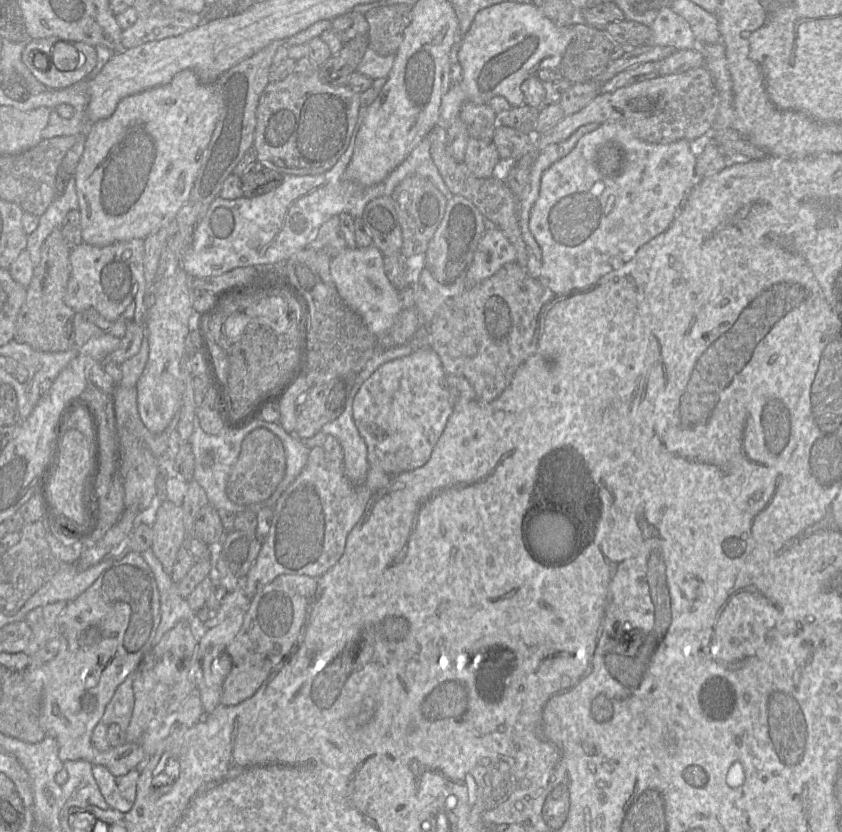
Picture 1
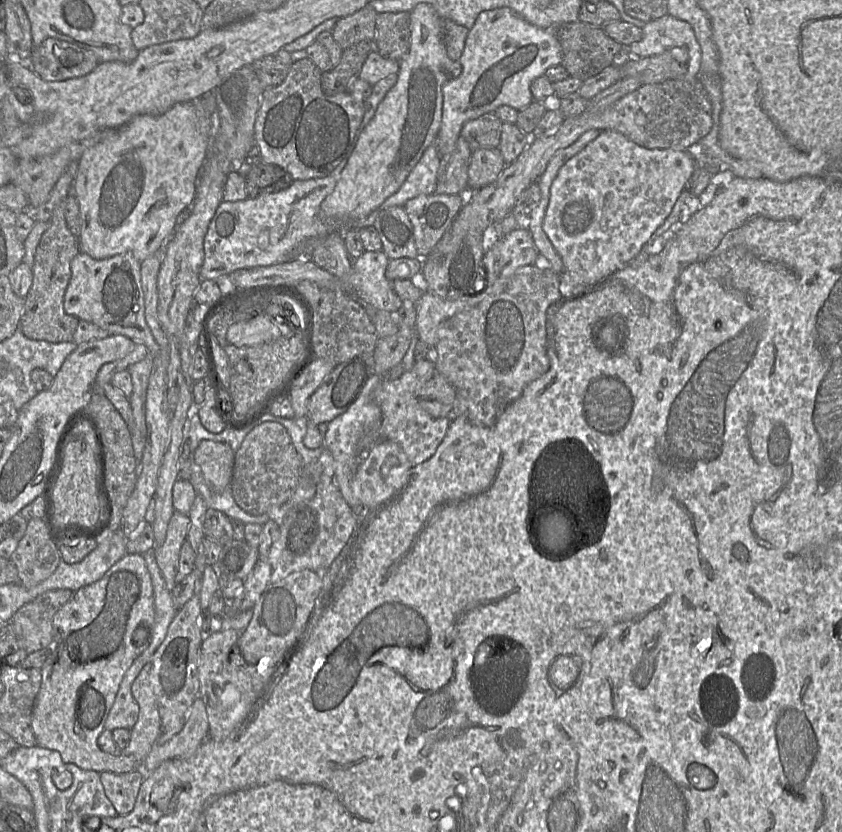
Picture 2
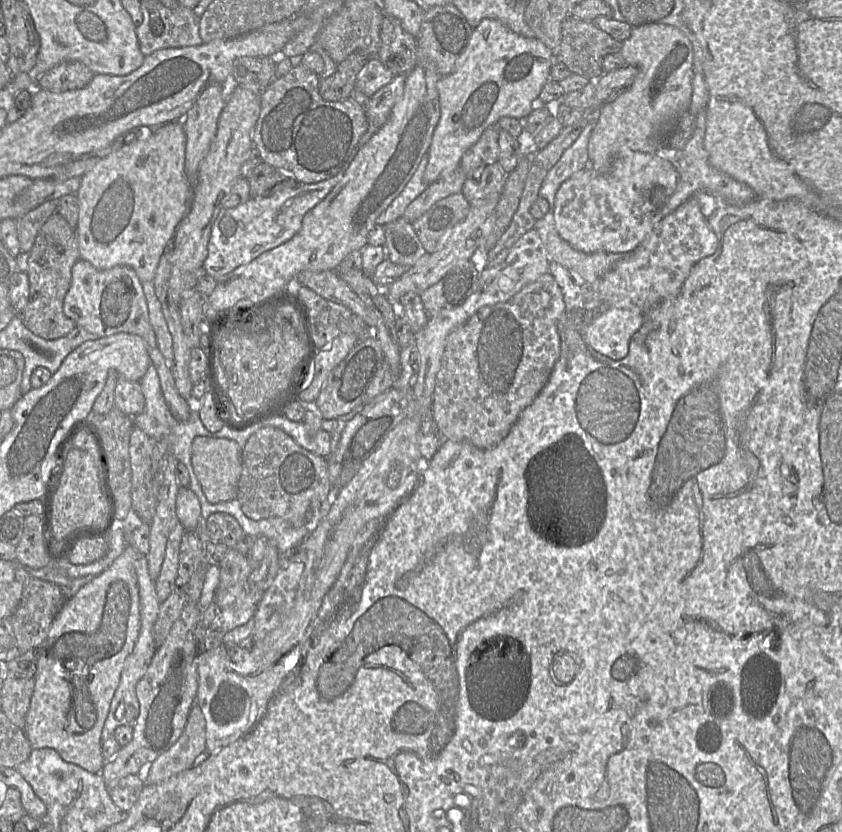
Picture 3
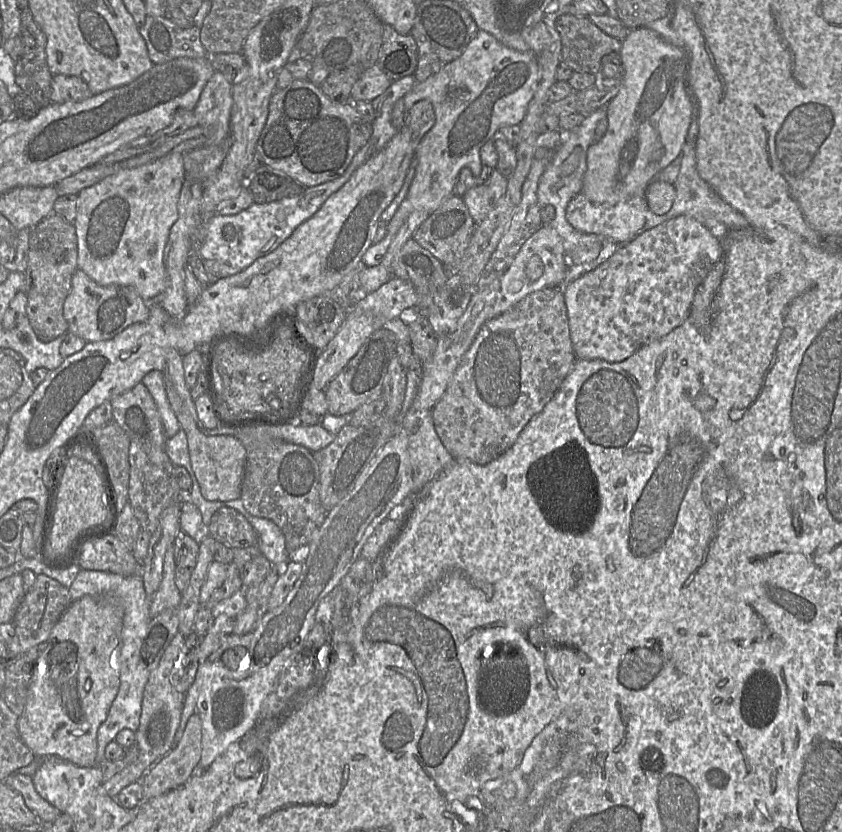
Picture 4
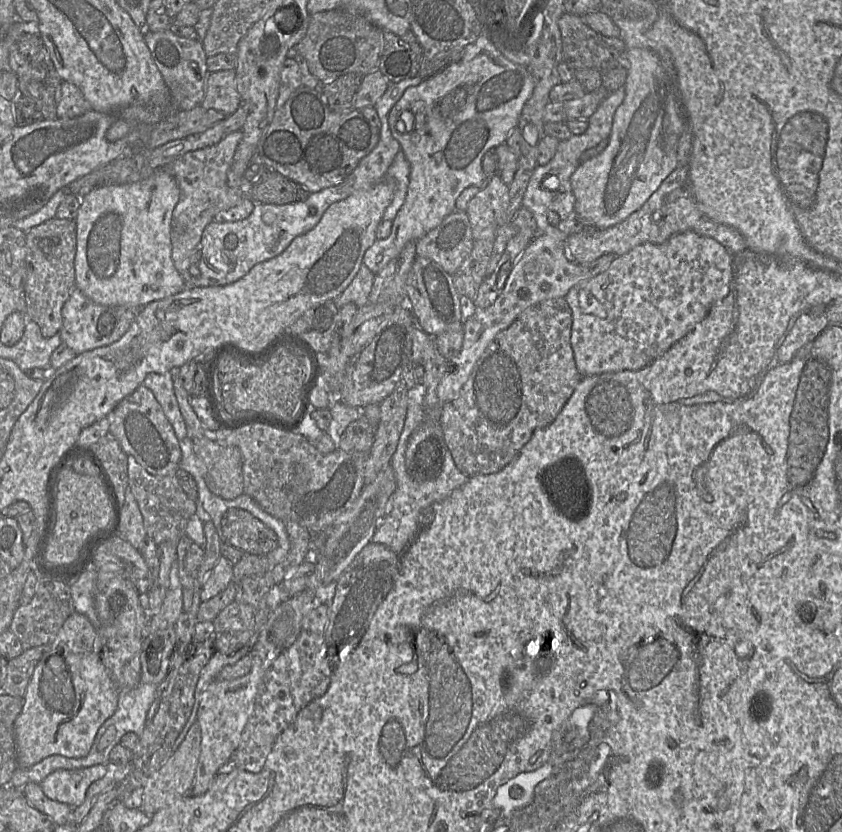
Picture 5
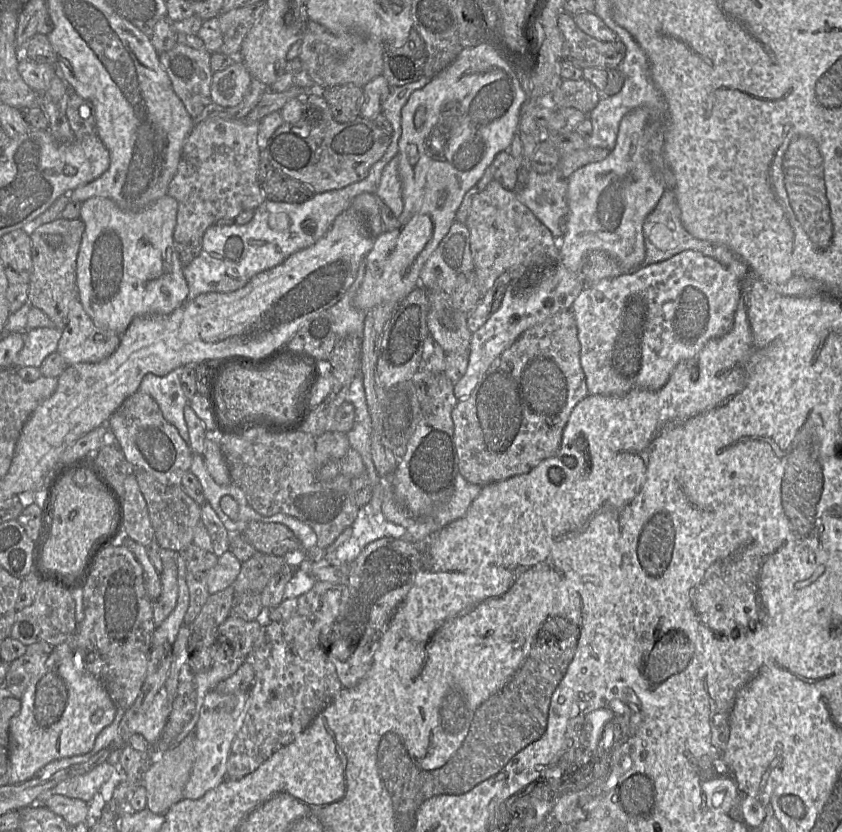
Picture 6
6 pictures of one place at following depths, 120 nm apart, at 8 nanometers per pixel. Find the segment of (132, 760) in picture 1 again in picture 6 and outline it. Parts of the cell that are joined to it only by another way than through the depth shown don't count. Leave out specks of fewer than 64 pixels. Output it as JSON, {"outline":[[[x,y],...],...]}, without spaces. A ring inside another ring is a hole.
{"outline":[[[64,642],[54,647],[43,669],[32,679],[21,709],[9,727],[9,784],[34,778],[48,763],[92,750],[100,732],[110,725],[117,707],[103,684],[84,666],[79,654]]]}

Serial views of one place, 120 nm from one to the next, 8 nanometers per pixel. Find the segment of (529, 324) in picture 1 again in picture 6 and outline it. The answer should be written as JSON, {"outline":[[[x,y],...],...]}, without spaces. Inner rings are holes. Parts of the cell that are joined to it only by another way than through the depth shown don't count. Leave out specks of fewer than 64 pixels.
{"outline":[[[566,309],[548,317],[523,332],[508,349],[491,363],[471,394],[464,399],[458,400],[452,410],[451,416],[454,425],[453,438],[460,474],[468,482],[483,487],[491,483],[504,481],[511,477],[528,473],[541,461],[553,456],[557,452],[561,443],[563,430],[573,408],[588,394],[585,375],[580,363],[580,343],[577,336],[575,317],[571,309]]]}

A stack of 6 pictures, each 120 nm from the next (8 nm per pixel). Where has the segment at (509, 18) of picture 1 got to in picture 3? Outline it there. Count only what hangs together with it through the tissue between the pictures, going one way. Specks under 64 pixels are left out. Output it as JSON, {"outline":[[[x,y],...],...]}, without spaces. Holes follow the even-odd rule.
{"outline":[[[482,19],[455,63],[454,71],[437,82],[440,119],[428,150],[424,181],[430,185],[442,173],[460,166],[461,157],[489,126],[501,117],[523,121],[537,103],[544,84],[550,80],[555,53],[535,37],[514,33],[500,21]]]}

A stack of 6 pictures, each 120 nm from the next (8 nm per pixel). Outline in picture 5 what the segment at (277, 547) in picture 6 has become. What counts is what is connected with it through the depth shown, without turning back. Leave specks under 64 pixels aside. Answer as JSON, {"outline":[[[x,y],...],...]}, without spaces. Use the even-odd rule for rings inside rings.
{"outline":[[[229,509],[221,519],[222,542],[244,554],[267,555],[277,546],[276,533],[246,510]]]}

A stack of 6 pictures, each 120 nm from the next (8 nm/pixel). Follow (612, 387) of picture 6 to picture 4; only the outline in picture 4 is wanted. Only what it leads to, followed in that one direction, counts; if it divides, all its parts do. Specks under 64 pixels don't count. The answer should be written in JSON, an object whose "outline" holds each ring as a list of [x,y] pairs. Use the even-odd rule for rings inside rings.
{"outline":[[[680,215],[667,222],[646,230],[632,239],[630,242],[620,245],[614,253],[597,266],[589,266],[576,280],[570,282],[564,290],[565,304],[570,330],[570,338],[576,359],[600,359],[607,362],[621,362],[633,355],[643,345],[666,336],[679,327],[687,318],[690,307],[698,286],[703,282],[707,274],[717,263],[721,255],[719,240],[696,219]]]}

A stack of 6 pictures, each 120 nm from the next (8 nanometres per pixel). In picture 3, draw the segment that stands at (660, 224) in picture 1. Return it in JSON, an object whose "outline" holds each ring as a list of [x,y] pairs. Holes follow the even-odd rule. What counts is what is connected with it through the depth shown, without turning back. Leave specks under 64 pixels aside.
{"outline":[[[621,150],[613,160],[607,173],[597,173],[589,166],[574,173],[558,188],[554,202],[555,228],[560,237],[576,250],[593,253],[627,253],[635,249],[663,218],[662,211],[667,206],[655,206],[651,201],[652,191],[656,187],[665,189],[670,199],[678,183],[678,171],[670,158],[663,154],[653,154],[632,150]]]}

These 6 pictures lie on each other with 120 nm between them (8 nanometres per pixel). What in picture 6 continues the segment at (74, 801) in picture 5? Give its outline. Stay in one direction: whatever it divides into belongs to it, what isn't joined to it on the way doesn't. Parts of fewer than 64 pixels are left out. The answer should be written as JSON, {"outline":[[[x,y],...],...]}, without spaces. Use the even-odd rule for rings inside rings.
{"outline":[[[105,761],[90,772],[67,778],[55,787],[43,792],[35,805],[44,805],[53,795],[62,795],[83,800],[93,804],[95,808],[100,808],[105,804],[104,795],[107,794],[101,793],[103,785],[110,779],[115,770],[114,766]]]}

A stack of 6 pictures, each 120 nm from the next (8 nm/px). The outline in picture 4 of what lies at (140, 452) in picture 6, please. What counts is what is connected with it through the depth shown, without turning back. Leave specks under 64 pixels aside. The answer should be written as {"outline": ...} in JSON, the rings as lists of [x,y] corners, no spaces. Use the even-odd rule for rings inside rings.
{"outline":[[[139,382],[111,399],[113,420],[145,451],[164,451],[166,436],[149,390]]]}

